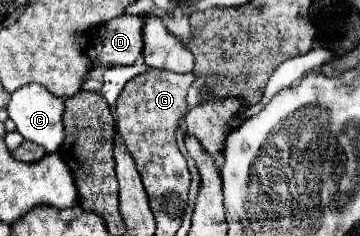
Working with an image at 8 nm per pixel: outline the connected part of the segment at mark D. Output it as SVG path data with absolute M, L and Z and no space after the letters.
M121 16L113 18L113 22L105 22L97 34L89 32L89 58L93 58L93 66L125 66L125 64L135 64L141 56L143 50L143 40L141 40L141 26L143 18L141 16Z

